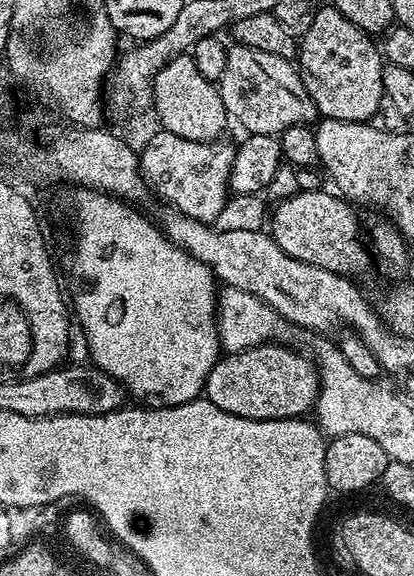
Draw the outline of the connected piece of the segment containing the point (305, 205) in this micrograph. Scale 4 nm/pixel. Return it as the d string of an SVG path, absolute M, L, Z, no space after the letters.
M299 191L287 200L277 201L268 216L268 232L279 248L292 258L327 268L344 277L358 278L361 272L369 270L372 252L367 241L366 244L362 241L362 228L353 212L355 209L341 195L330 192Z

